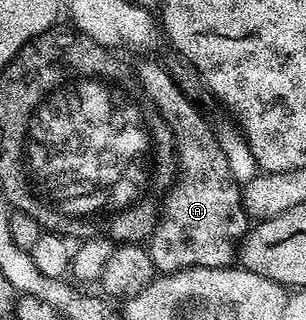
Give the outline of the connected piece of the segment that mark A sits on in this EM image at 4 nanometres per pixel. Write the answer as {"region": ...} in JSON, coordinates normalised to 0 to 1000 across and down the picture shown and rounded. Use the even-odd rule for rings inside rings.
{"region":[[[484,197],[451,222],[451,259],[487,313],[503,325],[520,369],[542,388],[562,434],[572,438],[572,494],[582,500],[582,556],[546,606],[549,628],[529,641],[529,669],[493,713],[497,750],[477,759],[484,797],[513,850],[565,859],[611,834],[739,834],[775,806],[778,775],[817,719],[817,675],[797,656],[791,584],[752,541],[752,503],[725,478],[709,413],[693,409],[667,359],[614,313],[614,297],[510,197]]]}

